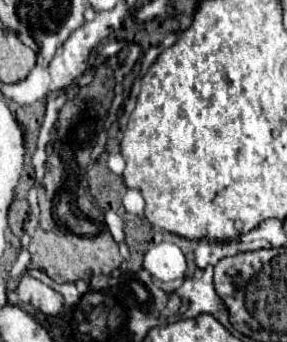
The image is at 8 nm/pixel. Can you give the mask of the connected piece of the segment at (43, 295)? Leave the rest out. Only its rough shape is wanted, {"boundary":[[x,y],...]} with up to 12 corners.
{"boundary":[[23,275],[17,295],[45,315],[63,309],[49,285]]}

